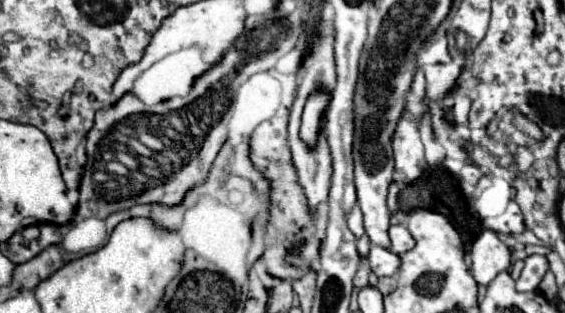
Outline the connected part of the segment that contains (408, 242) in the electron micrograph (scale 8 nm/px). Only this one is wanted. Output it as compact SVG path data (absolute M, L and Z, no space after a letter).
M392 225L390 227L390 241L392 241L392 251L394 253L406 253L406 251L410 251L412 247L414 247L414 239L412 239L412 235L410 235L410 231L404 227L404 225Z

